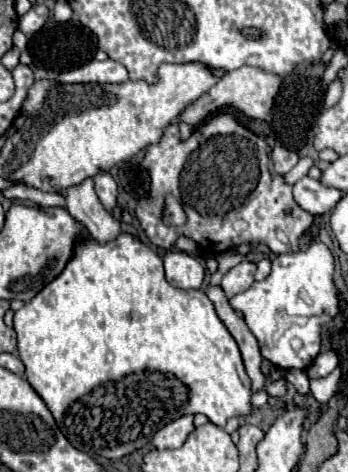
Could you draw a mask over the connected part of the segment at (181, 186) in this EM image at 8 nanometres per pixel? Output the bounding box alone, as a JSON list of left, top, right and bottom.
[136,111,314,255]

